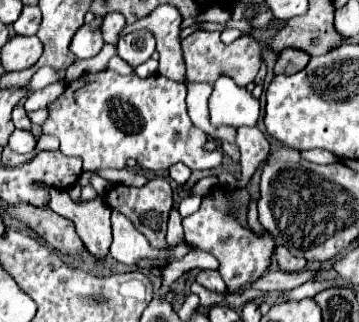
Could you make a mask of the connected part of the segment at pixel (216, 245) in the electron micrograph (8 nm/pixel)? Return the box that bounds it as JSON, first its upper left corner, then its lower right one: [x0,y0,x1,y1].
[184,190,274,290]

